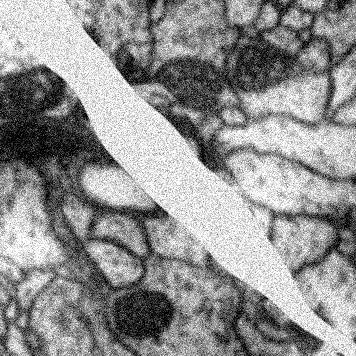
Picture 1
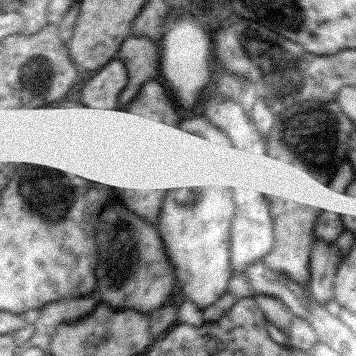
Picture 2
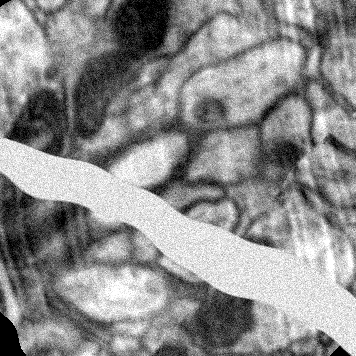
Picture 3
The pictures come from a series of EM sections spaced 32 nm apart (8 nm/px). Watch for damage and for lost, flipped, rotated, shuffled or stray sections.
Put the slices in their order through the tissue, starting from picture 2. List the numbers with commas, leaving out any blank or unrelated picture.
2, 3, 1

